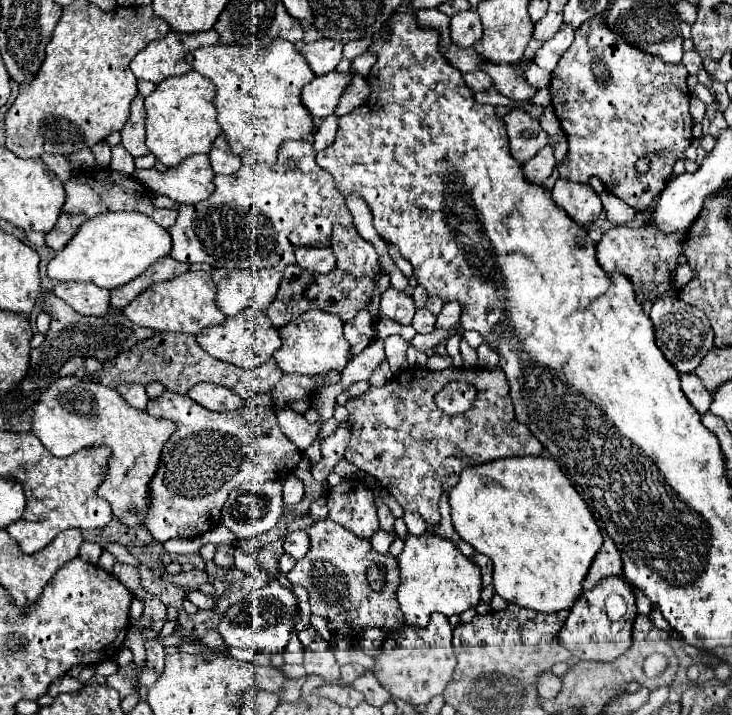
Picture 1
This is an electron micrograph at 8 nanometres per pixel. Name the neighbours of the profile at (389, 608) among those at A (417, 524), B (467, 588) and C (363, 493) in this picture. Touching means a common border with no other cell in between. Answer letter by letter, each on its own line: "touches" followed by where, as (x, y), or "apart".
A: apart
B: touches (396, 594)
C: touches (346, 529)

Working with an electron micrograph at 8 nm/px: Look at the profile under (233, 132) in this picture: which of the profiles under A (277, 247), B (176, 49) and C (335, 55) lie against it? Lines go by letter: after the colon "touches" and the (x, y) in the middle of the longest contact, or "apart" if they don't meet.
A: touches (277, 152)
B: touches (195, 49)
C: touches (306, 61)

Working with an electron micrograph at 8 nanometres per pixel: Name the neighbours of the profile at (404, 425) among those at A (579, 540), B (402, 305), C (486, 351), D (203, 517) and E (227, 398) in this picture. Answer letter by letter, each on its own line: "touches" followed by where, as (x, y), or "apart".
A: touches (492, 461)
B: apart
C: touches (488, 367)
D: apart
E: apart

